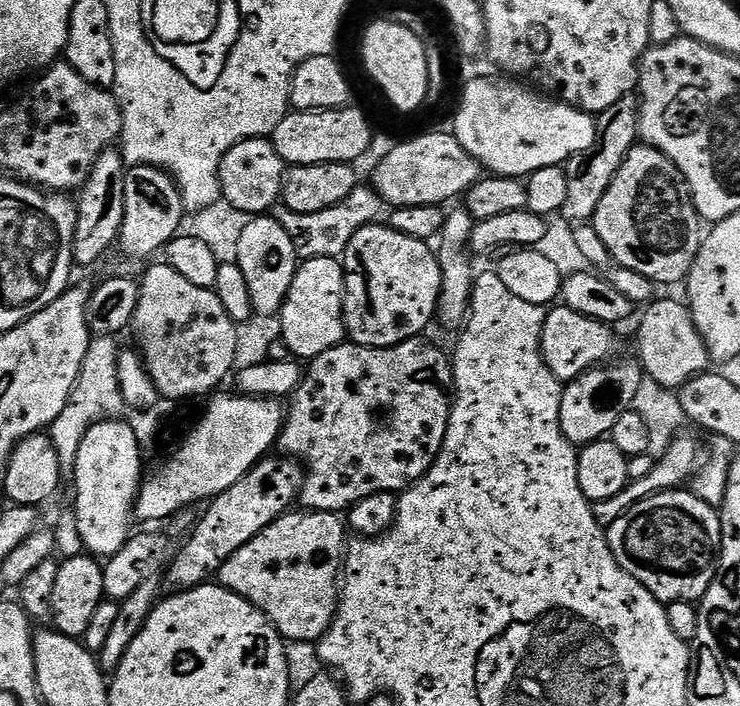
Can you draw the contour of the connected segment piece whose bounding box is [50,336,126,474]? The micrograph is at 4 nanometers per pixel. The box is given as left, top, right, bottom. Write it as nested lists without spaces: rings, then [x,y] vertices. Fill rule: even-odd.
[[[110,336],[89,339],[76,388],[72,391],[66,410],[62,410],[62,414],[58,414],[52,423],[50,437],[58,454],[61,473],[75,473],[78,446],[82,446],[82,438],[86,438],[93,426],[125,415],[126,405],[119,388],[119,356],[122,348],[116,343]]]

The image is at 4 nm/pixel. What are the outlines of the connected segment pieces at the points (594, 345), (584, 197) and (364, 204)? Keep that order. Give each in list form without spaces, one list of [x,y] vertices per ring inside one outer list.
[[[556,307],[549,311],[540,339],[540,353],[544,356],[546,366],[554,374],[554,378],[562,382],[576,380],[583,372],[601,367],[615,357],[612,355],[616,352],[616,336],[609,325],[594,318],[586,318],[569,308]]]
[[[635,95],[622,97],[618,102],[614,102],[614,106],[599,112],[595,121],[596,137],[592,145],[577,156],[572,156],[563,165],[568,181],[562,216],[565,216],[572,226],[591,221],[592,215],[598,210],[598,202],[602,202],[602,194],[606,194],[614,174],[618,174],[618,166],[622,166],[626,154],[637,143],[639,123],[637,97]]]
[[[358,186],[347,196],[338,202],[338,206],[330,206],[330,210],[318,210],[318,214],[294,214],[283,204],[278,204],[271,209],[270,215],[273,221],[280,224],[290,240],[294,243],[297,259],[301,261],[314,258],[330,258],[335,260],[343,257],[346,246],[358,230],[362,230],[368,224],[377,223],[381,219],[380,208],[382,201],[376,189],[371,186]]]

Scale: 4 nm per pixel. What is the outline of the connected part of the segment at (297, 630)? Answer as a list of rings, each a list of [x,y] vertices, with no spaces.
[[[289,511],[221,566],[218,583],[249,600],[285,641],[311,645],[328,633],[340,606],[342,565],[346,559],[344,532],[345,521],[335,512]]]

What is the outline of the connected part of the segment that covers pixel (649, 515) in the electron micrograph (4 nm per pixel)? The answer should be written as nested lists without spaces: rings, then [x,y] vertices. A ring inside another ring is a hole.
[[[691,490],[657,492],[638,501],[608,527],[606,535],[618,566],[638,578],[665,606],[683,600],[699,602],[704,597],[716,577],[724,537],[720,512]]]

